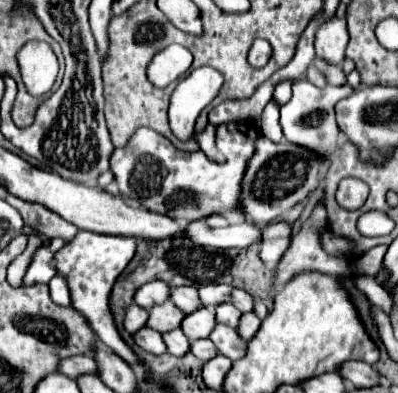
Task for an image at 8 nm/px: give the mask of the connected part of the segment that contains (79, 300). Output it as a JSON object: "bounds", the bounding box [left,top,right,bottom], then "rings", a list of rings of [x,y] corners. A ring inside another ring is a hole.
{"bounds":[55,231,143,371],"rings":[[[79,231],[73,241],[69,241],[61,251],[57,251],[55,267],[59,269],[59,273],[63,277],[67,277],[73,307],[85,315],[85,319],[93,327],[99,341],[103,341],[107,347],[111,347],[131,367],[137,367],[137,371],[141,371],[143,363],[133,353],[133,349],[123,341],[123,337],[115,325],[111,307],[109,307],[111,289],[113,289],[117,277],[123,273],[123,269],[133,259],[135,249],[137,249],[137,237],[113,237],[113,235],[99,235],[99,233],[91,233],[91,231]]]}

